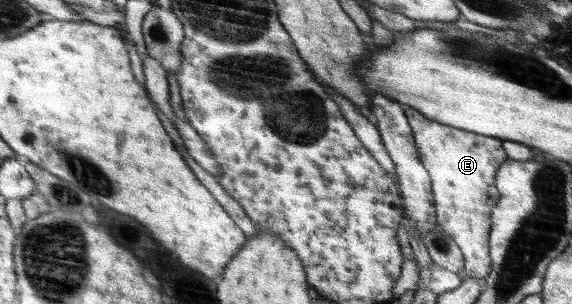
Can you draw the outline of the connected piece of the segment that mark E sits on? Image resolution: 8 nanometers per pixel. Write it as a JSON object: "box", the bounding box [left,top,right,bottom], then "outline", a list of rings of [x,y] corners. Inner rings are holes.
{"box":[405,107,508,283],"outline":[[[406,107],[405,114],[413,131],[420,162],[431,179],[438,233],[454,240],[466,258],[462,271],[458,273],[459,278],[462,281],[473,277],[484,283],[491,273],[492,264],[491,213],[500,199],[495,177],[508,159],[503,140],[441,124],[410,107]]]}

